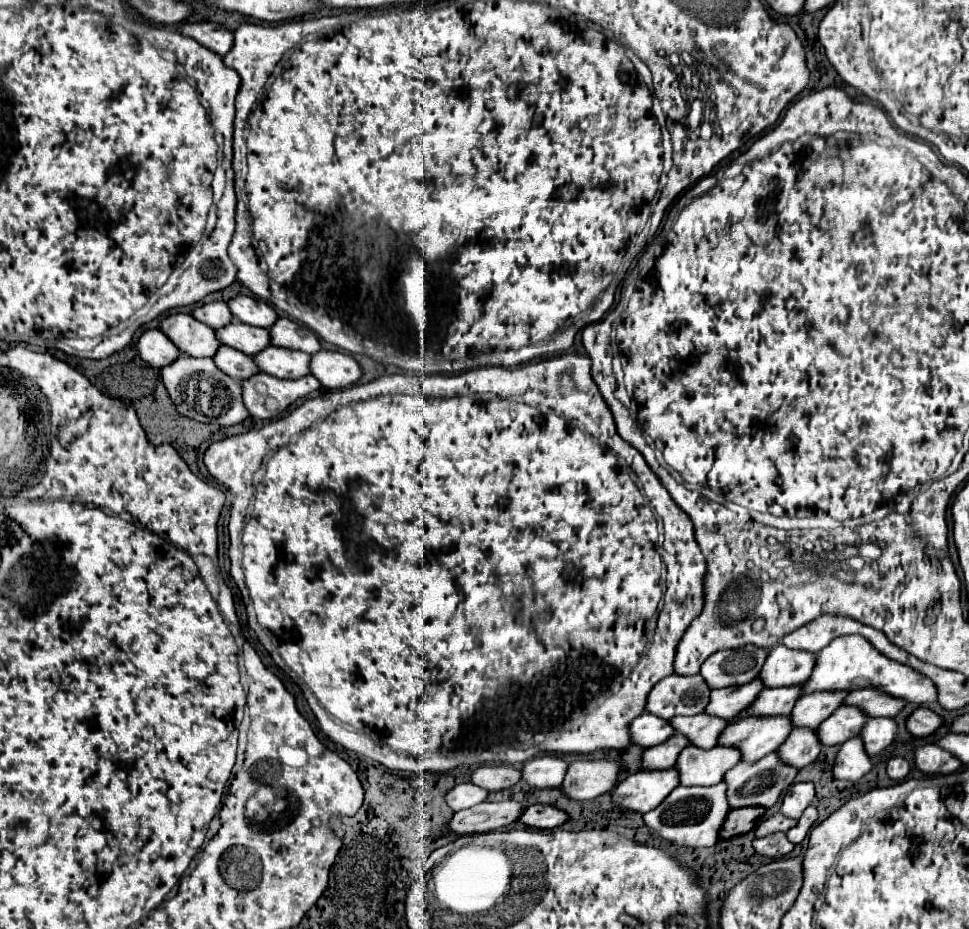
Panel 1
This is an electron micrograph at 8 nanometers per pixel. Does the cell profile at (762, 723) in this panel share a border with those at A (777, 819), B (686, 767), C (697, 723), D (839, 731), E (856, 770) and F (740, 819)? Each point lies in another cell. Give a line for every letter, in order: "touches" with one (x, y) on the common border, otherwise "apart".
A: apart
B: touches (734, 747)
C: touches (722, 733)
D: apart
E: apart
F: apart

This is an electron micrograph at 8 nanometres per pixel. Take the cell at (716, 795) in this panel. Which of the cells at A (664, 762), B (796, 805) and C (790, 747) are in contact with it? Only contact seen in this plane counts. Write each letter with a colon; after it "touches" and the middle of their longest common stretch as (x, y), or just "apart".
A: apart
B: apart
C: apart

